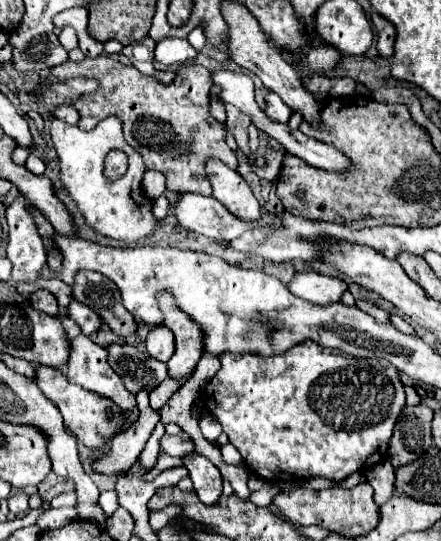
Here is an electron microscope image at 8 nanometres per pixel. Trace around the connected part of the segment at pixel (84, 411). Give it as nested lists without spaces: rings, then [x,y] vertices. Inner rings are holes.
[[[38,366],[34,380],[36,380],[36,386],[44,392],[44,396],[58,406],[60,414],[64,416],[64,426],[88,448],[100,448],[100,446],[108,444],[110,438],[114,436],[114,432],[122,426],[122,414],[120,414],[120,410],[116,410],[116,404],[112,400],[68,382],[68,378],[62,370]]]

